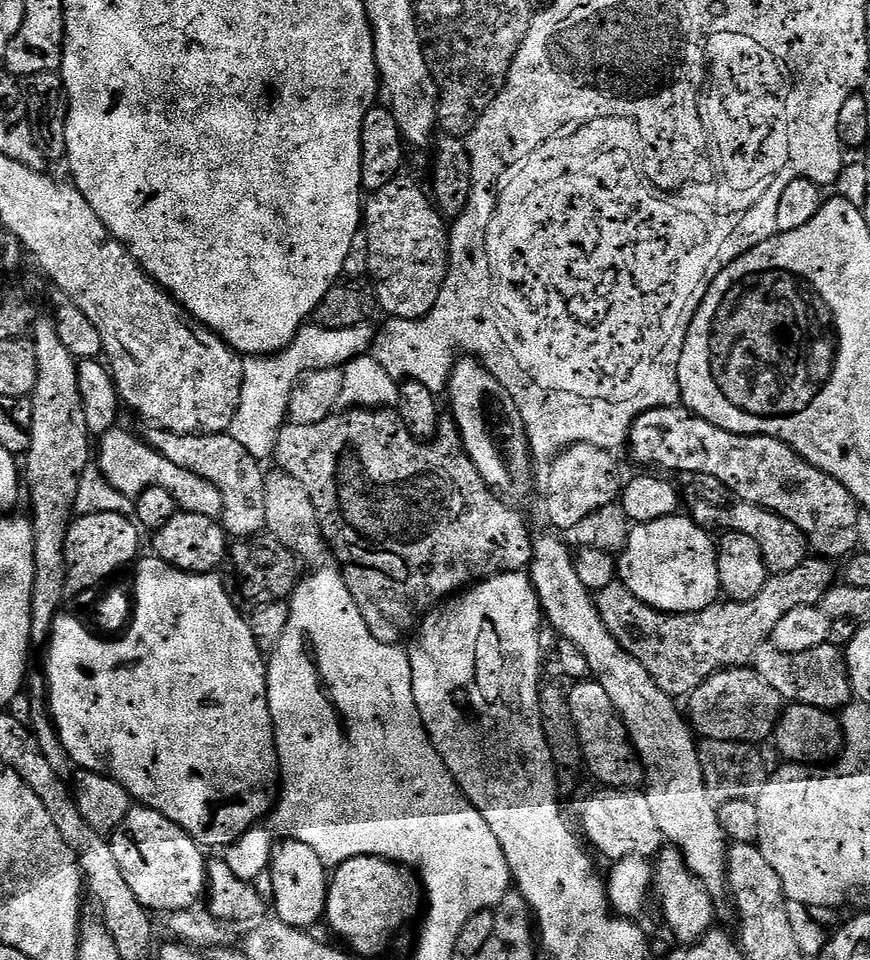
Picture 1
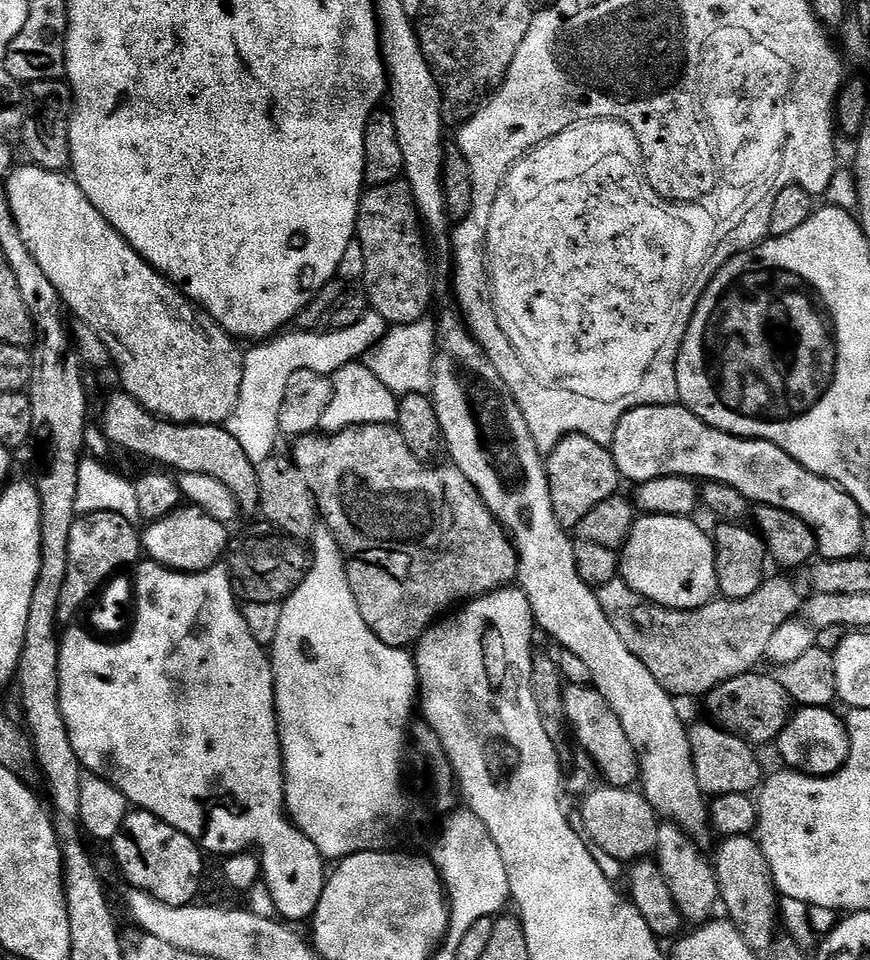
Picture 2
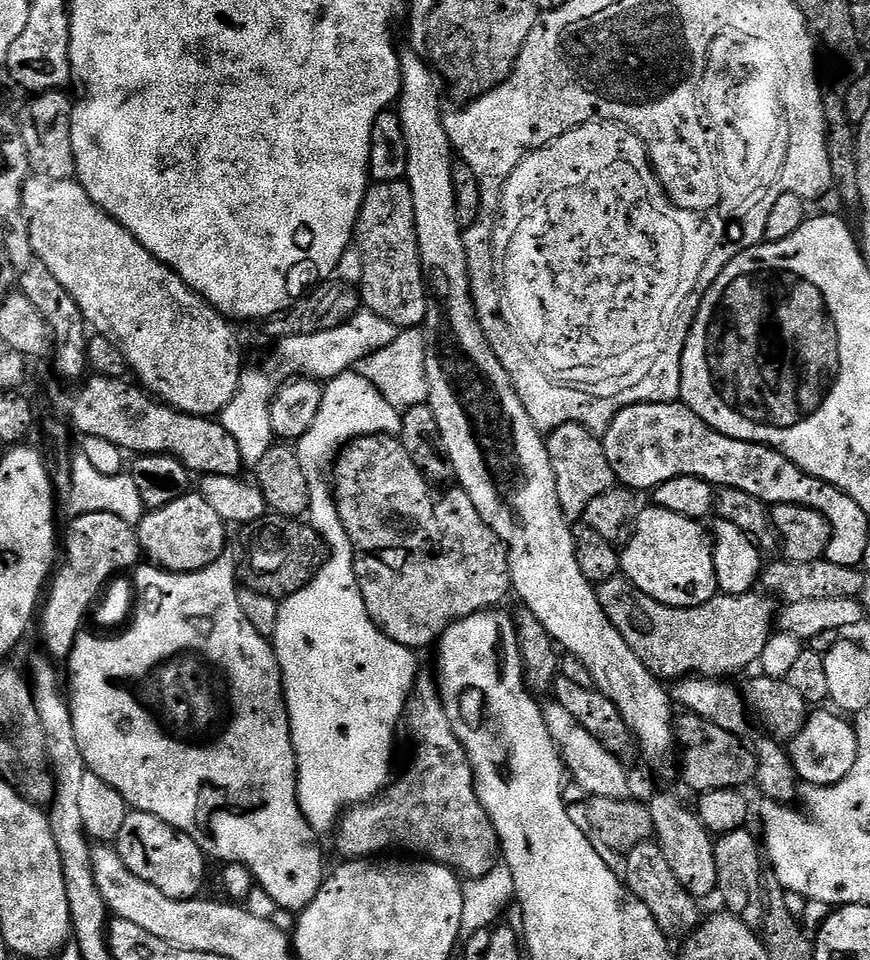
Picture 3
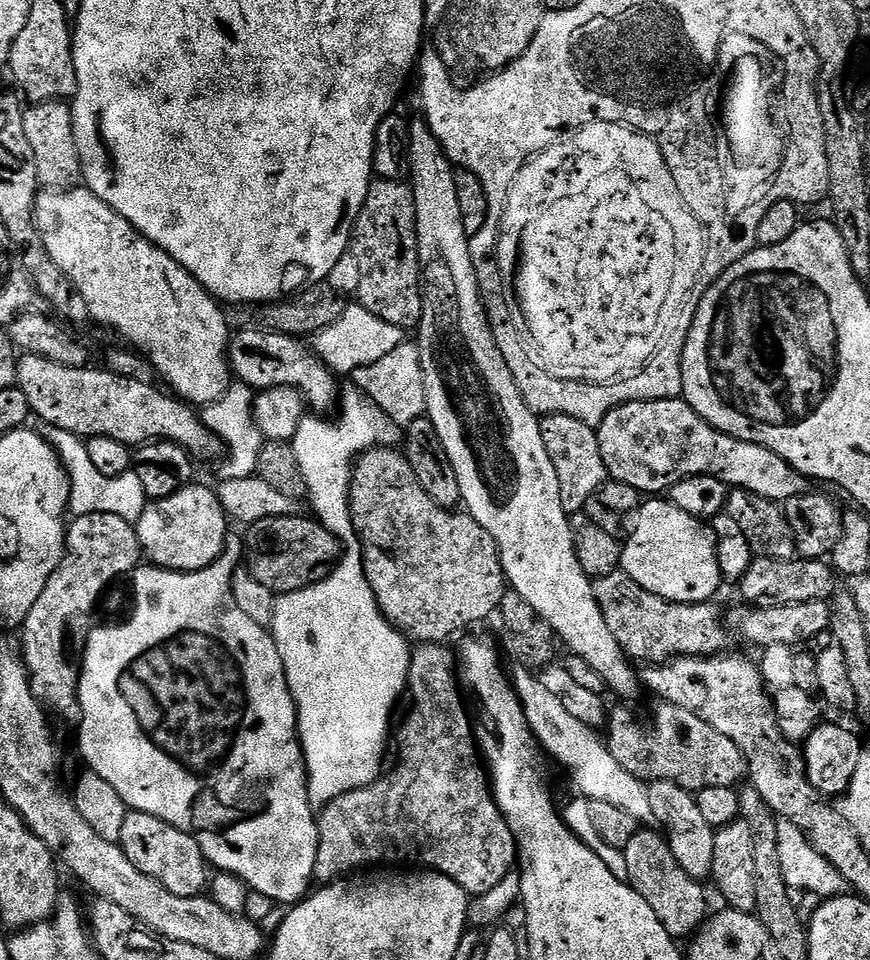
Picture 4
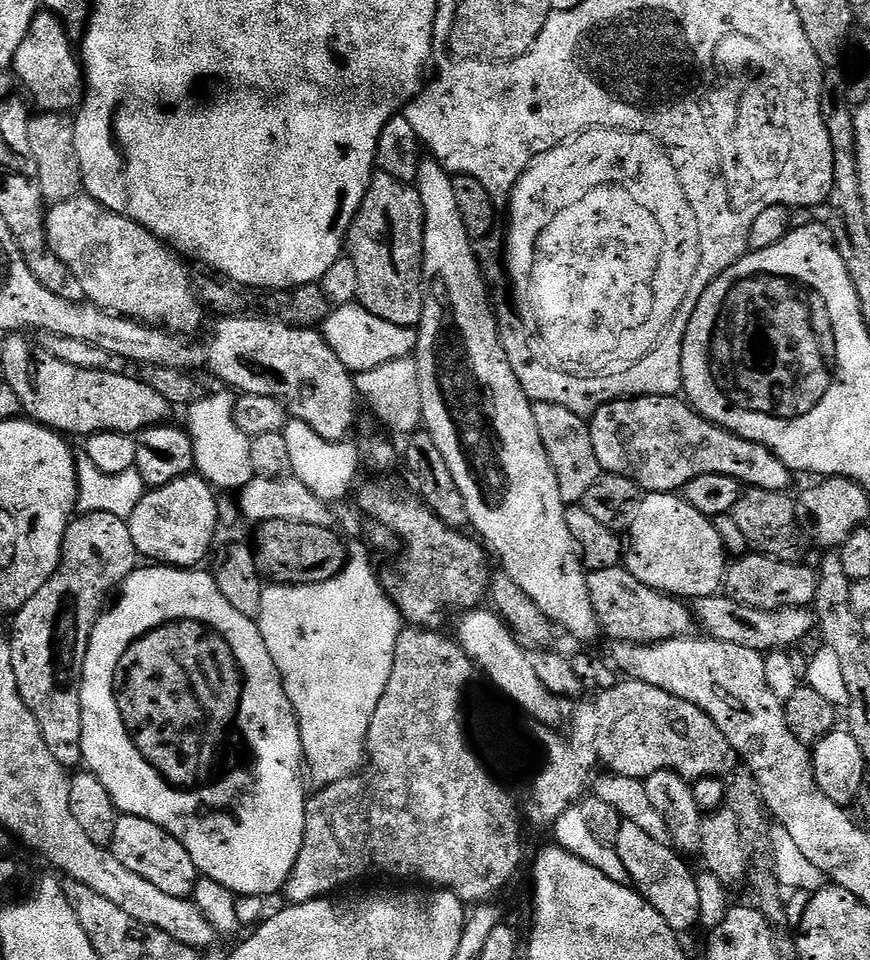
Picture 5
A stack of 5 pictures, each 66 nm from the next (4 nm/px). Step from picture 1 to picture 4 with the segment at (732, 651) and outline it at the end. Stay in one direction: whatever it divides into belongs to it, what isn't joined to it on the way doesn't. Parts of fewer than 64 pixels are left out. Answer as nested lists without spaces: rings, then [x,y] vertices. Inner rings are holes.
[[[623,570],[595,577],[592,593],[610,634],[624,655],[633,661],[645,660],[643,663],[651,666],[675,660],[677,656],[715,656],[727,649],[724,647],[728,644],[730,632],[715,603],[672,604],[658,598],[658,594],[650,594],[650,590],[642,590],[642,586],[638,586],[638,582]]]

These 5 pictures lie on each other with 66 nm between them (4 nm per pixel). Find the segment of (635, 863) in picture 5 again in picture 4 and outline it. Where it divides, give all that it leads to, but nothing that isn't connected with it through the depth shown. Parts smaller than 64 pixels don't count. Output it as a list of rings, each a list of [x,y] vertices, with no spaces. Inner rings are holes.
[[[633,831],[632,836],[624,843],[623,875],[627,883],[632,885],[632,889],[642,894],[642,898],[646,898],[650,910],[654,910],[654,918],[658,918],[658,922],[666,926],[666,934],[674,938],[691,937],[705,923],[706,913],[709,911],[708,904],[704,901],[705,885],[699,880],[690,878],[670,854],[670,848],[663,835],[659,831],[651,831]]]

